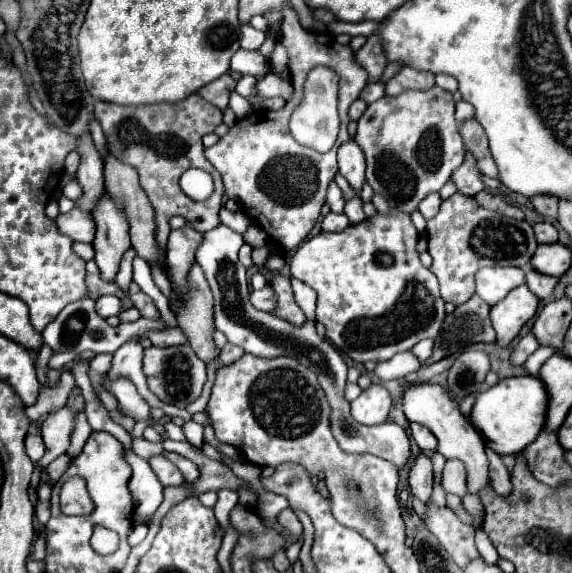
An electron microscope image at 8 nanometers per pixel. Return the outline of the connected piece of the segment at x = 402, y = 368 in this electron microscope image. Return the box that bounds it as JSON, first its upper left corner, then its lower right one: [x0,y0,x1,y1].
[373,352,419,382]

